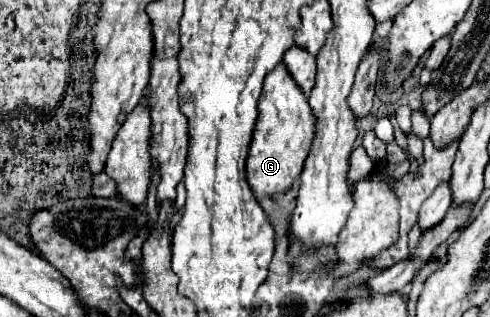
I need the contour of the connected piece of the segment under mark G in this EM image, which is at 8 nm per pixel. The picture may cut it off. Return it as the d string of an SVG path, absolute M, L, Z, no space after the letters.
M278 63L264 79L262 95L258 99L258 121L246 159L246 177L256 197L286 193L292 187L308 157L314 139L314 125L316 119L312 119L302 89L290 77L286 65Z

